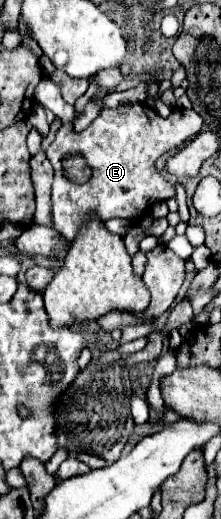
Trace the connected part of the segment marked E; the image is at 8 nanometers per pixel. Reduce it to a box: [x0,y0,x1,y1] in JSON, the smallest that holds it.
[36,76,203,240]

